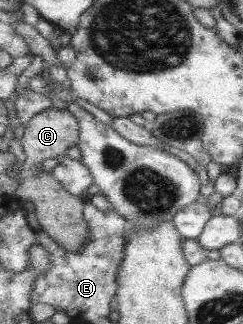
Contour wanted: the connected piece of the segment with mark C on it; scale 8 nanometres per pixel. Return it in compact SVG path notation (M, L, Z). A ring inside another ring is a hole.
M48 108L37 115L34 115L25 127L24 135L21 139L26 160L21 166L22 176L30 177L37 170L37 167L48 160L48 158L58 158L67 154L68 149L79 144L80 140L80 123L67 109Z

